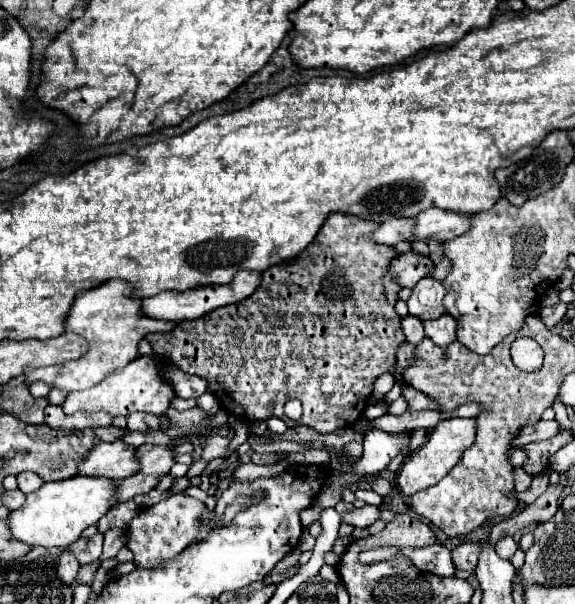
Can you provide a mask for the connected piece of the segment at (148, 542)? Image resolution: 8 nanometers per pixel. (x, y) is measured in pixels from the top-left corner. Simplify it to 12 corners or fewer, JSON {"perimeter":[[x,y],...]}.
{"perimeter":[[183,493],[139,511],[127,547],[159,567],[199,541],[213,513]]}

